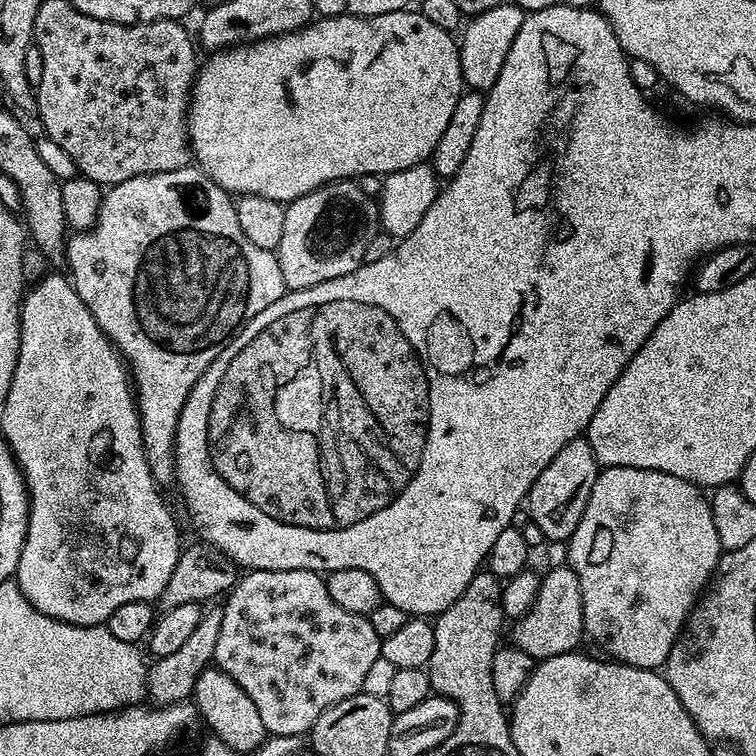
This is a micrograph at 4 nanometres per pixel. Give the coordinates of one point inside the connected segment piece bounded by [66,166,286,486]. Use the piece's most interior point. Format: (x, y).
(166, 271)

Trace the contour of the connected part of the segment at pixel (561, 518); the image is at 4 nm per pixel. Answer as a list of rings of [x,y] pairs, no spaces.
[[[586,438],[571,440],[558,454],[554,454],[554,462],[538,474],[534,486],[530,486],[526,501],[527,519],[542,530],[545,541],[568,541],[574,534],[578,522],[582,518],[582,510],[586,510],[586,502],[590,502],[590,490],[594,490],[598,465],[596,455]]]

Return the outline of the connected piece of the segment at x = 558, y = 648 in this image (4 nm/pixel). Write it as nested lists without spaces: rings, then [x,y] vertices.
[[[571,566],[548,568],[545,573],[540,578],[540,589],[533,605],[511,625],[511,643],[518,650],[526,650],[526,654],[530,654],[536,662],[577,651],[581,647],[580,639],[586,636],[582,586],[578,582],[578,574],[574,574]]]

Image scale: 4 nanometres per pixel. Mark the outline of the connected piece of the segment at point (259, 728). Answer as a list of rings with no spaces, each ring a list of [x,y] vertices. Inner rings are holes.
[[[215,666],[205,668],[202,674],[198,674],[198,682],[194,686],[191,699],[199,719],[208,723],[208,728],[212,731],[209,733],[226,746],[230,746],[230,750],[238,754],[251,754],[264,747],[264,742],[270,734],[266,726],[262,726],[262,714],[258,714],[258,706],[250,702],[246,690],[242,690],[242,686],[238,686],[238,682],[230,678],[230,674]]]

